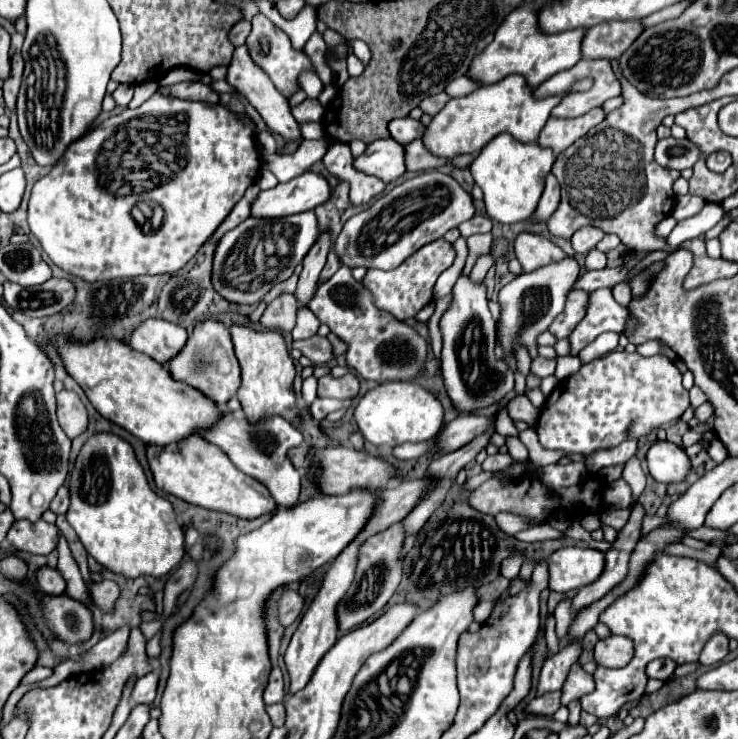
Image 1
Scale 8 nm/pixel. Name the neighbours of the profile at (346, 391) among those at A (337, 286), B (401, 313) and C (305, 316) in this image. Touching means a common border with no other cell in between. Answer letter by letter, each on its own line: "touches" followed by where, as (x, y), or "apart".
A: touches (357, 375)
B: apart
C: apart

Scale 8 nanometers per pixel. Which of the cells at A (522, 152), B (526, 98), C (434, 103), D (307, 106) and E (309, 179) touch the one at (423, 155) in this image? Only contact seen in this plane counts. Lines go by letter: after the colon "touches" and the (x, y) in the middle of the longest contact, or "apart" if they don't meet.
A: apart
B: touches (432, 151)
C: apart
D: apart
E: apart

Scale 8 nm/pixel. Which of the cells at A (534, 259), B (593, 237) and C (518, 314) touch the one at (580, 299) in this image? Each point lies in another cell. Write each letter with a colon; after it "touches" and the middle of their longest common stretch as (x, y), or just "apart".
A: apart
B: apart
C: touches (561, 312)

